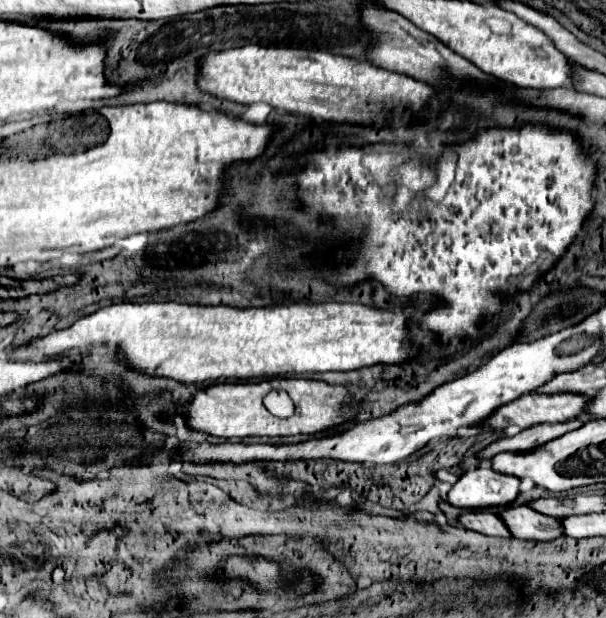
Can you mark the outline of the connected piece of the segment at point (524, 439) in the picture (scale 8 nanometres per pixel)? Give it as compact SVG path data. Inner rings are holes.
M573 418L573 420L567 420L567 422L561 422L561 424L537 424L537 426L531 426L511 438L503 438L499 442L493 442L491 446L487 446L485 450L479 452L479 458L485 462L489 462L489 458L493 458L497 452L529 452L549 440L555 440L557 436L563 436L565 432L571 432L571 430L577 430L583 426L583 420L581 418Z

